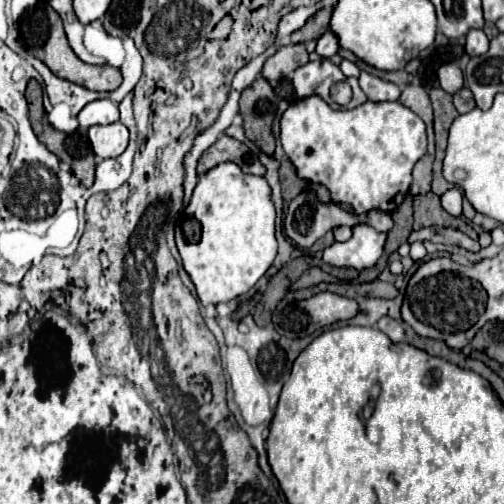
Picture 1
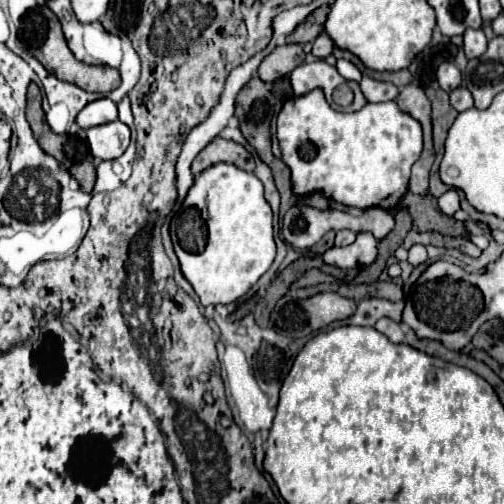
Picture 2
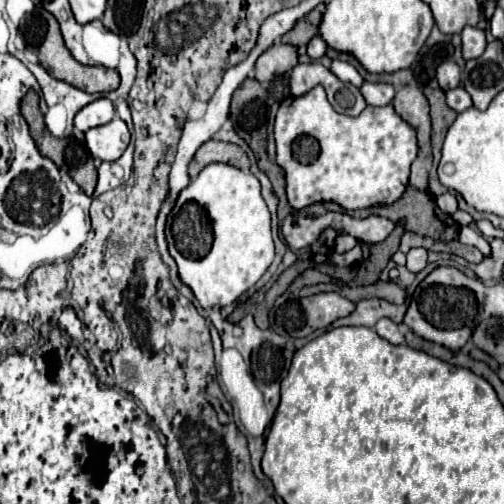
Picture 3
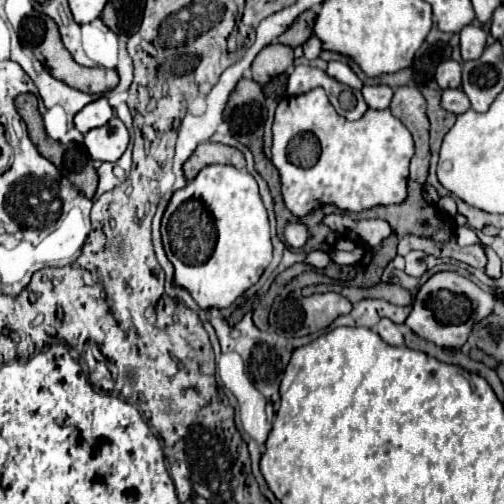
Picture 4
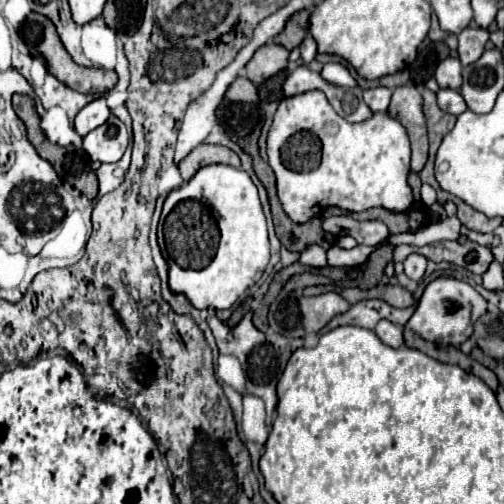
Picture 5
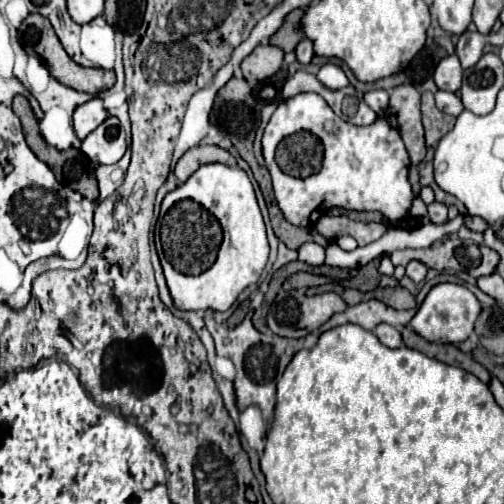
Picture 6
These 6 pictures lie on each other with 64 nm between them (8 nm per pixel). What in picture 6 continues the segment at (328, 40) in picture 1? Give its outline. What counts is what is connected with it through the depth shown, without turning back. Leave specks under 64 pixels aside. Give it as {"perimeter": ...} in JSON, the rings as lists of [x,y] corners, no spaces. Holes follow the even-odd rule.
{"perimeter":[[[302,38],[300,42],[298,42],[298,46],[296,46],[296,60],[300,62],[300,64],[308,64],[310,60],[312,60],[312,56],[314,56],[314,52],[312,52],[312,42],[308,40],[308,38]]]}

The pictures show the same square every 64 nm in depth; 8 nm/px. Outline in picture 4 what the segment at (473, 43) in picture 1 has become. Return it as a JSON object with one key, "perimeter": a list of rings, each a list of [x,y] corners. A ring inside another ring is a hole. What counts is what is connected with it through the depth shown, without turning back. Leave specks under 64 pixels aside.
{"perimeter":[[[466,26],[460,32],[460,52],[462,52],[462,60],[478,60],[480,54],[484,52],[486,46],[486,38],[488,34],[480,28],[480,26]]]}

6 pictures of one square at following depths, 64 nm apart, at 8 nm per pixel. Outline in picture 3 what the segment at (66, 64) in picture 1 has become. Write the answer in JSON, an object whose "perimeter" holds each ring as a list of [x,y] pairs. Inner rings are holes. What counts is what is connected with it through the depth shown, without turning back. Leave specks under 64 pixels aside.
{"perimeter":[[[34,8],[30,14],[26,14],[20,22],[20,32],[22,32],[22,38],[28,46],[32,46],[32,50],[36,52],[40,64],[44,68],[48,68],[48,72],[52,72],[52,76],[56,76],[58,80],[64,80],[84,92],[112,92],[118,88],[120,84],[120,76],[116,70],[110,70],[110,68],[104,68],[104,66],[82,66],[80,62],[76,62],[72,58],[72,54],[68,52],[68,48],[64,46],[64,40],[62,40],[62,34],[60,34],[60,28],[58,28],[58,22],[56,18],[46,12],[44,8]]]}

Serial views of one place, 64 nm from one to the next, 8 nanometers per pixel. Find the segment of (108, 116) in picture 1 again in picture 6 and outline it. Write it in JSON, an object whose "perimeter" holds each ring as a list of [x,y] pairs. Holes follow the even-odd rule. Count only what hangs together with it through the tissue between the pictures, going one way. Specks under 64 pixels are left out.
{"perimeter":[[[100,98],[88,100],[88,104],[80,104],[74,110],[74,130],[80,140],[84,140],[92,130],[96,130],[108,118],[106,108]]]}

